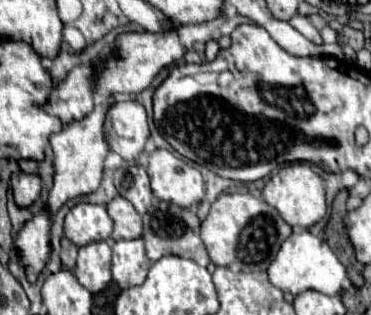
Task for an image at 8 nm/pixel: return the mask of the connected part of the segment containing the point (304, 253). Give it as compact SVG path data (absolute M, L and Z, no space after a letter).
M295 229L291 237L281 245L275 261L267 269L269 281L279 287L281 291L289 291L291 295L299 295L307 289L315 289L327 295L339 295L341 293L341 283L347 277L345 267L341 261L335 257L335 253L329 249L325 239L315 237L307 229Z

